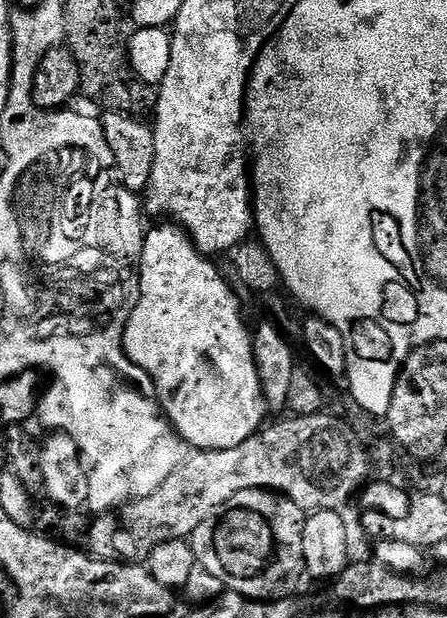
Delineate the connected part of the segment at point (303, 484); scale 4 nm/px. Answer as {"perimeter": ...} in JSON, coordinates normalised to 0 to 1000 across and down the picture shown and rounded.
{"perimeter":[[[734,668],[644,673],[638,683],[617,683],[611,689],[593,688],[523,725],[423,733],[409,751],[389,757],[380,770],[371,770],[371,777],[349,782],[345,796],[277,814],[257,828],[226,828],[215,840],[208,837],[192,859],[195,895],[239,909],[257,906],[289,913],[320,911],[349,879],[367,877],[376,871],[418,872],[472,825],[488,822],[515,801],[544,793],[606,793],[633,799],[682,828],[758,827],[770,822],[761,819],[774,817],[787,804],[794,807],[808,788],[826,778],[828,735],[819,722],[814,728],[812,718],[796,710],[794,699],[765,678]]]}

